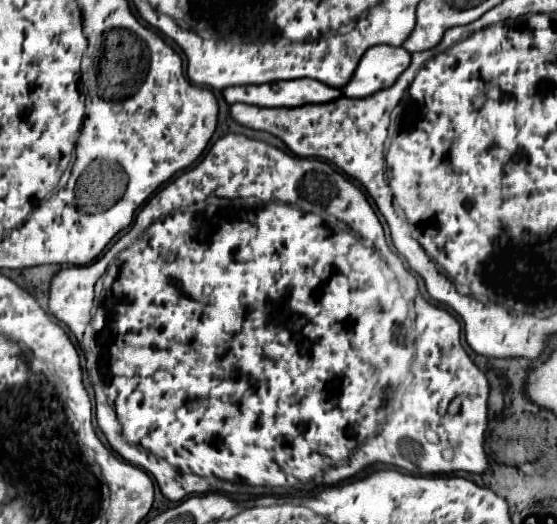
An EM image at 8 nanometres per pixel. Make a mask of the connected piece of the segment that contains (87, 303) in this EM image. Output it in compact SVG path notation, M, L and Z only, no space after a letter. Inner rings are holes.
M229 132L211 146L211 150L203 156L201 164L187 168L173 182L165 184L163 190L159 190L151 200L147 200L129 232L121 236L117 244L113 244L99 260L83 268L73 266L61 268L51 278L49 284L49 312L59 322L69 326L69 330L75 334L81 346L85 346L83 344L85 328L87 326L91 328L91 338L89 344L85 346L85 358L87 358L87 376L95 392L95 412L99 428L105 434L109 446L123 460L143 468L157 480L161 494L167 500L179 502L185 496L211 494L211 492L237 494L237 490L243 490L243 494L253 494L255 488L263 488L269 492L273 492L273 488L305 488L313 484L317 476L329 476L329 480L325 480L325 486L331 486L363 472L371 464L391 464L395 468L415 474L443 474L443 472L483 474L489 470L489 460L485 454L489 382L485 373L473 364L473 360L463 350L459 338L461 336L459 322L447 310L431 304L432 302L419 302L418 300L423 300L419 298L424 298L422 295L417 294L413 300L413 296L410 295L410 284L418 282L406 266L406 262L405 256L397 252L393 240L386 239L386 235L383 234L383 226L375 216L371 204L367 202L367 196L341 172L337 172L331 164L315 158L291 156L267 142L251 140L243 134ZM103 274L109 274L107 288L111 292L103 294L97 300L95 314L91 316L95 300L93 294L95 282L97 276ZM459 396L461 396L459 412L449 414L449 404Z

